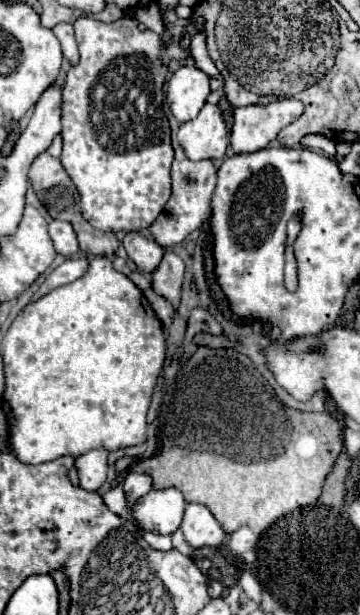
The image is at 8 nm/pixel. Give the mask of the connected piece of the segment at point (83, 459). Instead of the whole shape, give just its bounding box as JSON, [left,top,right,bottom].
[75,448,108,492]

